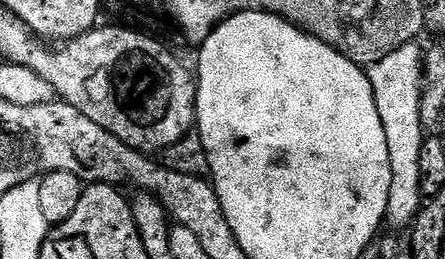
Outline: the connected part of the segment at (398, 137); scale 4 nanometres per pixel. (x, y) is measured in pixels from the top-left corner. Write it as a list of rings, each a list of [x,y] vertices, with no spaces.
[[[418,42],[401,45],[401,49],[393,49],[389,57],[381,57],[381,61],[366,68],[369,81],[373,85],[373,97],[377,101],[377,113],[381,113],[381,125],[385,125],[385,141],[389,141],[391,184],[386,222],[404,228],[412,222],[421,206],[419,162],[425,128],[420,121],[419,106],[423,96],[425,51],[419,46]]]

